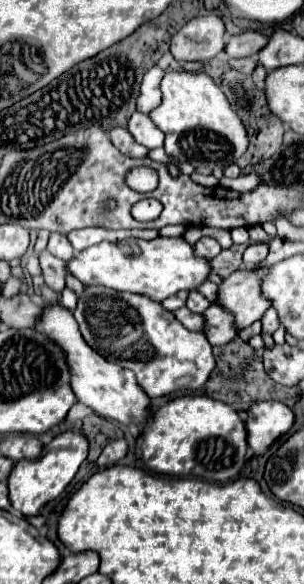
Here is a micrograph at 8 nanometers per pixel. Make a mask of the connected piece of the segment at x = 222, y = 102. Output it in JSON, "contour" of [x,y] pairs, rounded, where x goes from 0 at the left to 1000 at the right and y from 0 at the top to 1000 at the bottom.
{"contour":[[[559,122],[533,135],[533,176],[493,193],[493,204],[546,231],[539,255],[559,269],[618,276],[638,289],[684,283],[737,289],[809,262],[822,241],[796,204],[763,190],[743,163],[678,125]]]}

